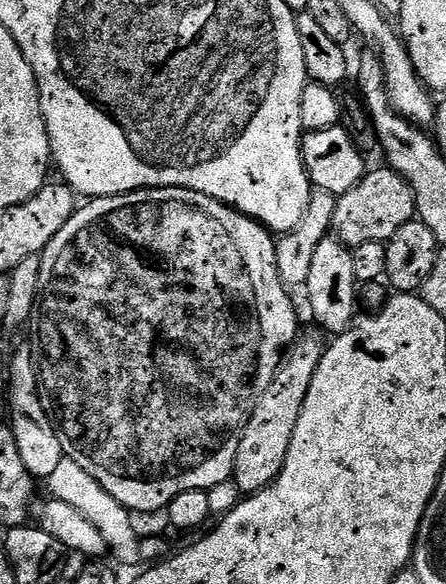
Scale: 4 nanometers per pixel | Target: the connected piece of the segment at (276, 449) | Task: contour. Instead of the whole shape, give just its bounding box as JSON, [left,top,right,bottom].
[231,326,327,494]

